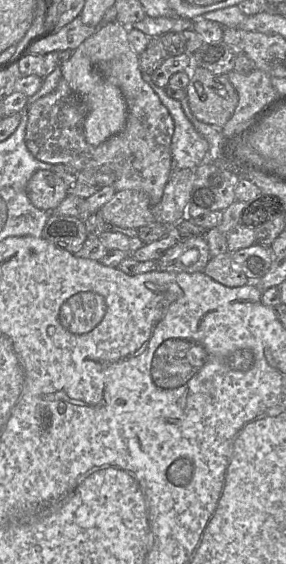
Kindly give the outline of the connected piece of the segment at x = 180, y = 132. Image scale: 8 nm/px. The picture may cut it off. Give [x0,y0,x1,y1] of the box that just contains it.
[142,71,208,170]

